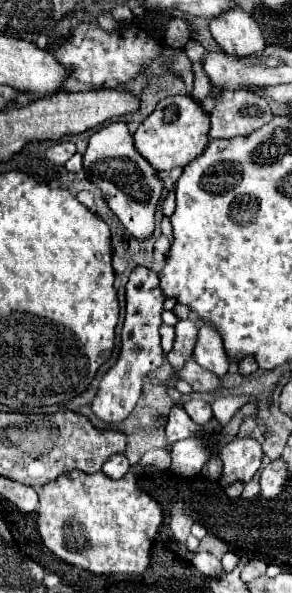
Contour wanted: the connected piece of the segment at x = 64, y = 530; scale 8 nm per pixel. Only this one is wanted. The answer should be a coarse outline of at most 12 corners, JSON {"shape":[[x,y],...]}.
{"shape":[[70,471],[38,531],[92,573],[144,573],[162,523],[136,483]]}

